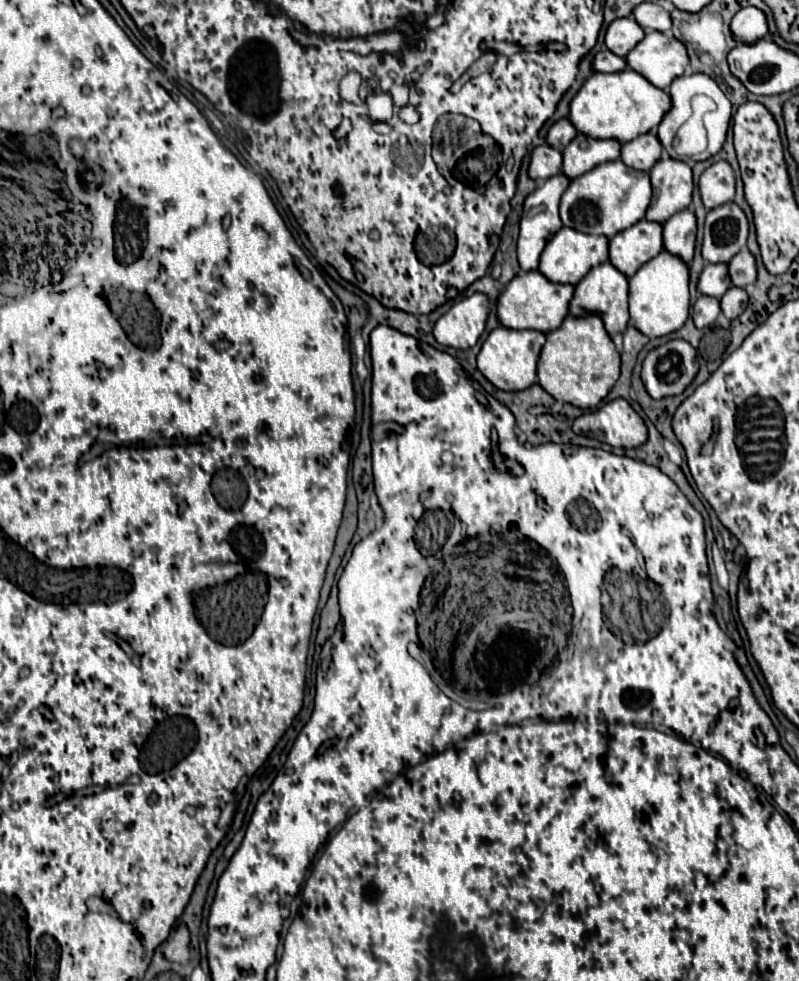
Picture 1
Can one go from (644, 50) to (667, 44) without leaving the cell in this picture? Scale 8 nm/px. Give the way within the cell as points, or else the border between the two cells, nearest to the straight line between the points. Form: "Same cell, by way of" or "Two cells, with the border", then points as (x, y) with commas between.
Same cell, by way of (655, 43)

